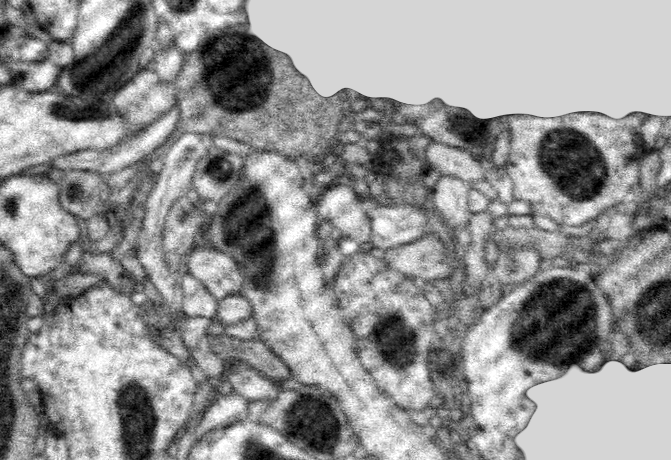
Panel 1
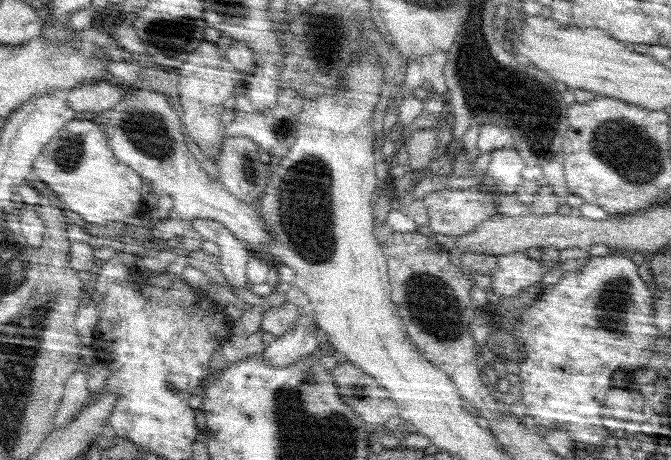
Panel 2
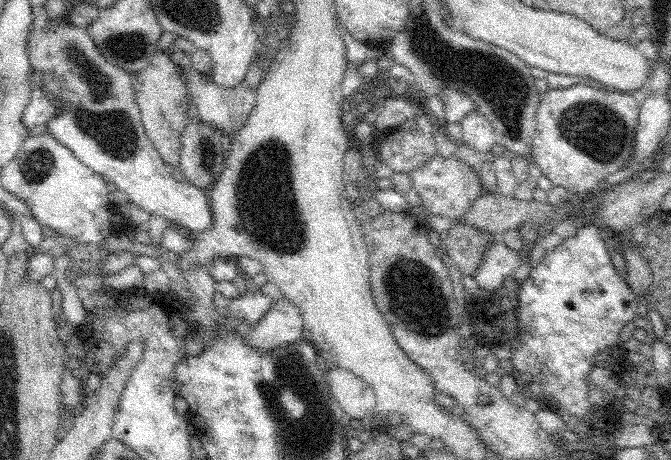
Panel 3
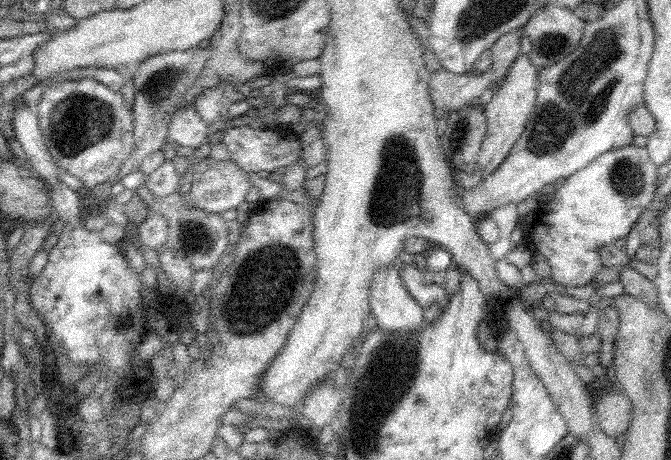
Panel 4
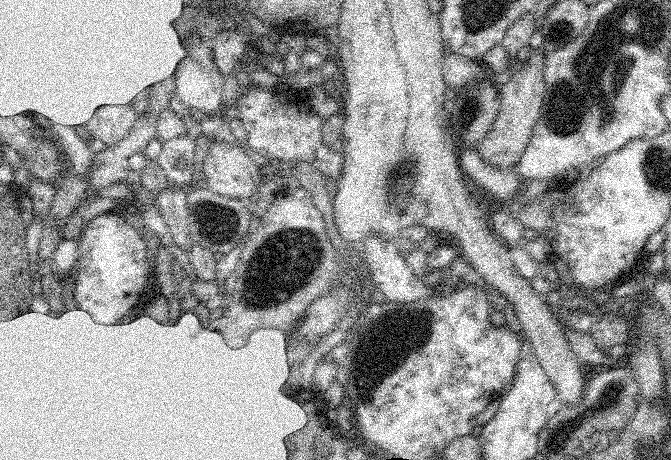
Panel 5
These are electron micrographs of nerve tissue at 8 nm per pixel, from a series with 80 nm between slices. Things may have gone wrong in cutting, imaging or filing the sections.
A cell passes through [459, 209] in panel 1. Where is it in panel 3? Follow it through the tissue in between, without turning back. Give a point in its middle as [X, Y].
[478, 134]

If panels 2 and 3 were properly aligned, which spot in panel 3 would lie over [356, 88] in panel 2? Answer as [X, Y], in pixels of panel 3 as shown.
[316, 70]

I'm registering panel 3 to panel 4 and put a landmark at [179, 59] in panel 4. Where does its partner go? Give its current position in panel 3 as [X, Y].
[479, 45]

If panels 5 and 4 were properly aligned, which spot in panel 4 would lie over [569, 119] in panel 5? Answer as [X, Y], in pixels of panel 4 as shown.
[549, 135]

